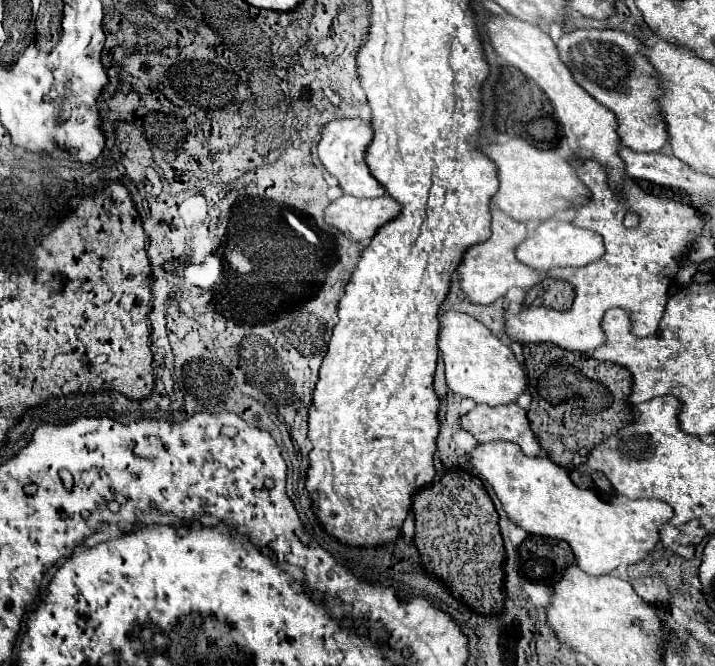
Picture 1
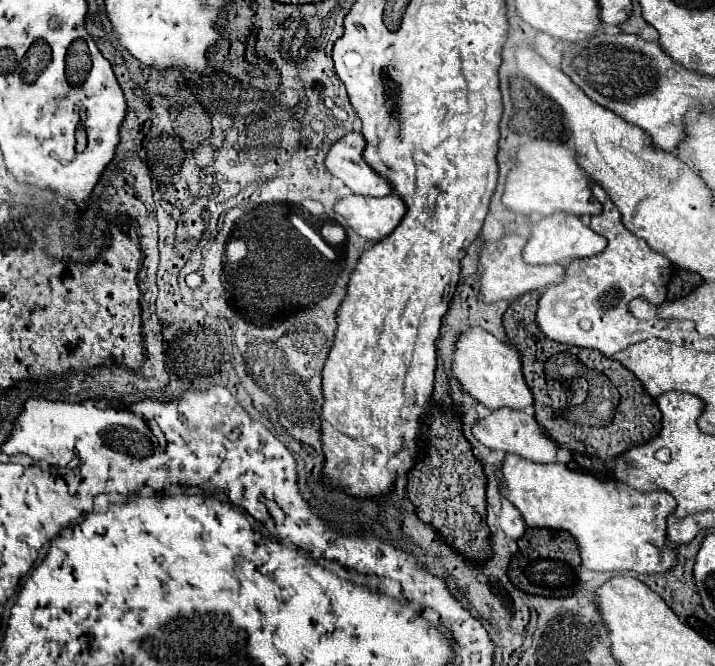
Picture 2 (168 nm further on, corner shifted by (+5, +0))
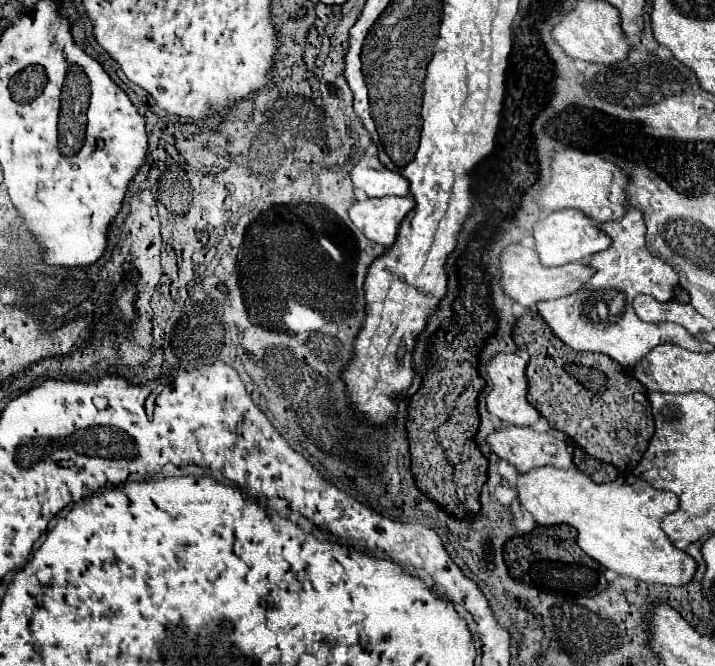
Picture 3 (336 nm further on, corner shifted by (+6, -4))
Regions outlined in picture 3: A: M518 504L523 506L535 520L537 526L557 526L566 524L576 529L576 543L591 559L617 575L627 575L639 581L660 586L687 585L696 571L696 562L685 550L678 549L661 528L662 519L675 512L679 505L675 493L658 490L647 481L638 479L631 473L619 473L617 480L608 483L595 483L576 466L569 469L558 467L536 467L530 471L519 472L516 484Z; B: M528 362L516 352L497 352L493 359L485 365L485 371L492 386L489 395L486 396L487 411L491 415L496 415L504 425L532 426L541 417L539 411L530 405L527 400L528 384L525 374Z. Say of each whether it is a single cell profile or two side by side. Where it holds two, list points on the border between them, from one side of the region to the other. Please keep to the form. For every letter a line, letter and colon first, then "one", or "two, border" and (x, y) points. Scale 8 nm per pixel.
A: one
B: one

